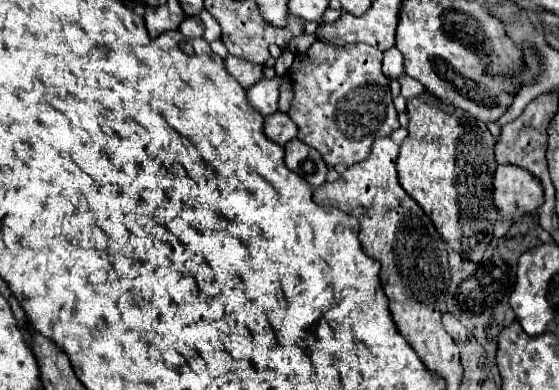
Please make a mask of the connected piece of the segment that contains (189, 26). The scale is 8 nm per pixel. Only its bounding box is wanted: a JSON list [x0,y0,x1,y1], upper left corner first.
[179,16,205,38]

